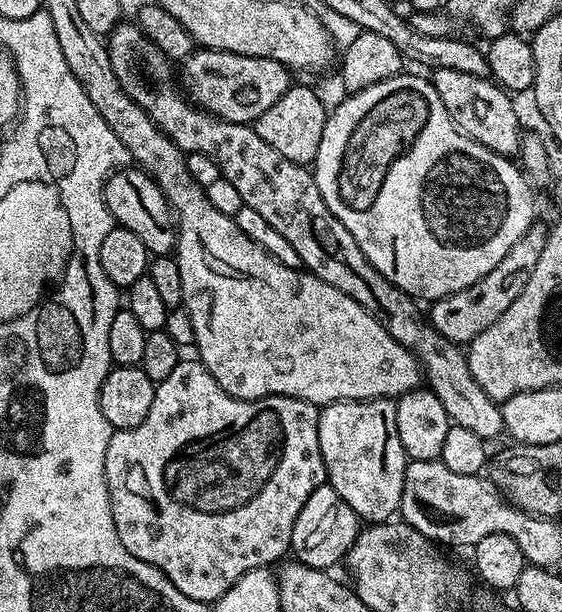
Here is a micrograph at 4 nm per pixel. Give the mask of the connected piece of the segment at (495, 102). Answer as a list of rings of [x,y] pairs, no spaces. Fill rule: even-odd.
[[[451,68],[432,71],[431,81],[435,92],[439,92],[439,100],[443,100],[443,108],[447,108],[451,120],[462,134],[496,154],[520,155],[523,137],[521,122],[509,99],[512,97],[496,82],[489,78],[476,78],[467,72],[451,72]]]

